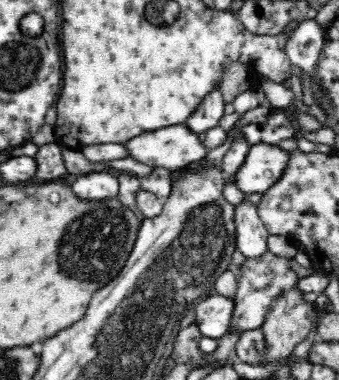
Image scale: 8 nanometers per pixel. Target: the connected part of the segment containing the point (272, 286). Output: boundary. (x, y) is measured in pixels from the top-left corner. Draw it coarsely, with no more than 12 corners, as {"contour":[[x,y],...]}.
{"contour":[[266,250],[234,271],[229,330],[262,326],[272,302],[297,286],[294,259]]}

